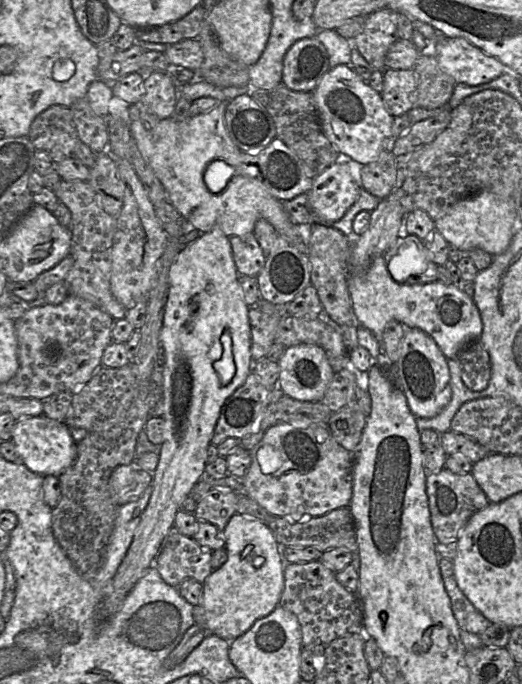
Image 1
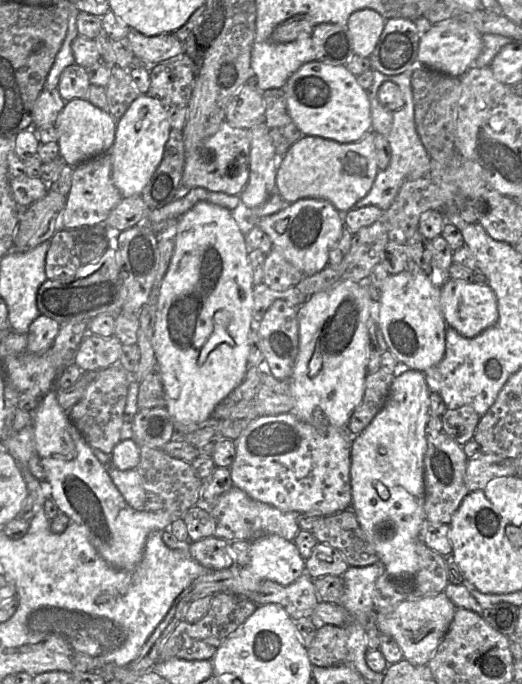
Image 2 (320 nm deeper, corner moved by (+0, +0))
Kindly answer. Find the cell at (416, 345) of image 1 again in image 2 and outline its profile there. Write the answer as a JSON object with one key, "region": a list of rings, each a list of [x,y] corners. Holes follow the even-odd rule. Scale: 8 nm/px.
{"region":[[[410,263],[406,270],[398,274],[389,274],[380,289],[378,327],[383,334],[388,350],[400,364],[409,369],[424,372],[437,365],[444,357],[447,324],[442,314],[440,294],[440,286],[435,285],[431,277],[421,270],[416,263]]]}

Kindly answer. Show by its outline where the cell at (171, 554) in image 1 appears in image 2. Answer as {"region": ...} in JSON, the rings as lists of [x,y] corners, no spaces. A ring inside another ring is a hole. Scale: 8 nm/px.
{"region":[[[214,536],[190,542],[189,553],[202,566],[215,571],[234,564],[228,542]]]}

